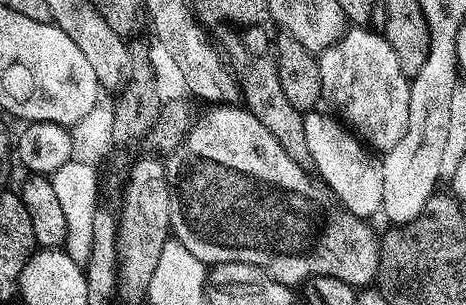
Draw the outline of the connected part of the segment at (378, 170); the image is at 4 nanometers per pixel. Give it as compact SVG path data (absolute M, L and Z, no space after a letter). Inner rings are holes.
M319 113L303 114L305 140L315 161L314 169L319 170L322 185L331 191L343 209L358 218L371 220L383 208L383 167L380 159L338 117Z

